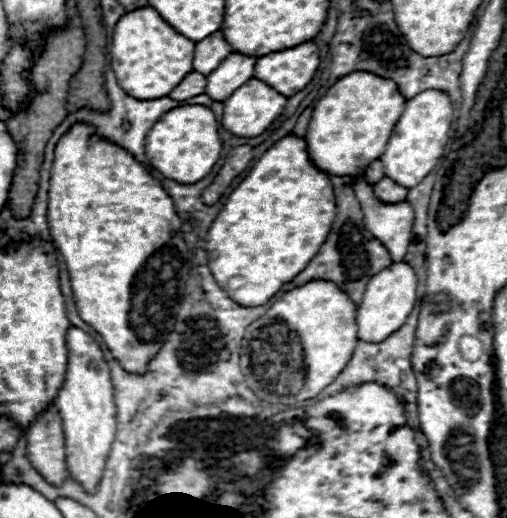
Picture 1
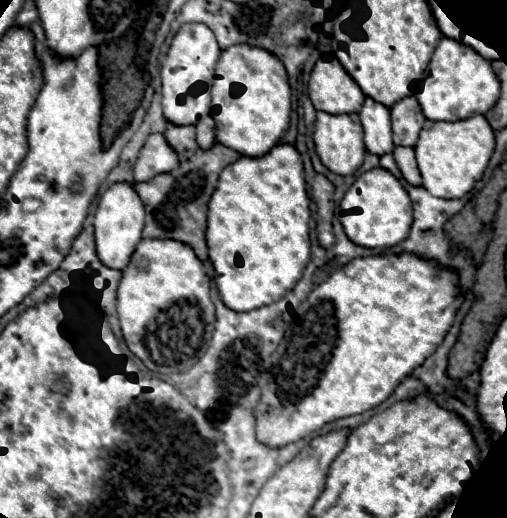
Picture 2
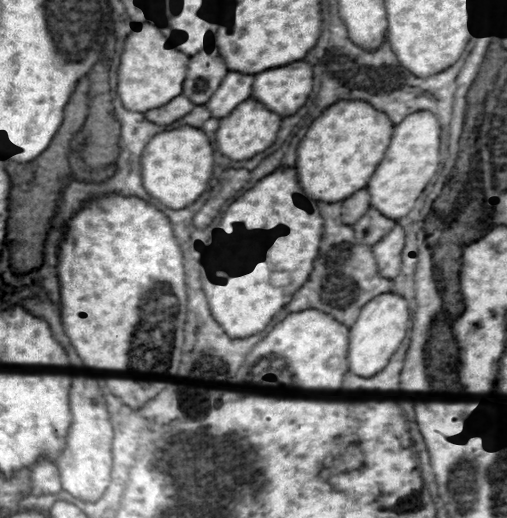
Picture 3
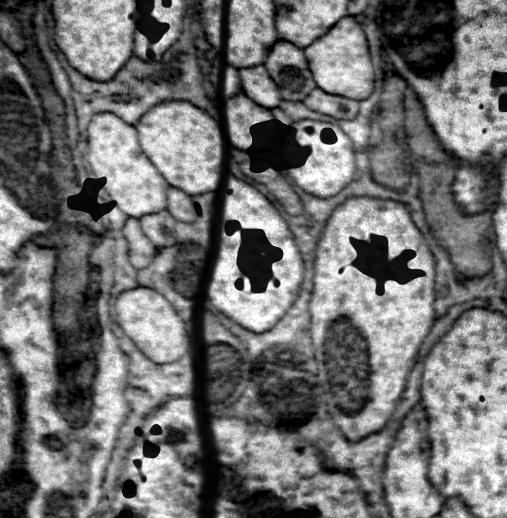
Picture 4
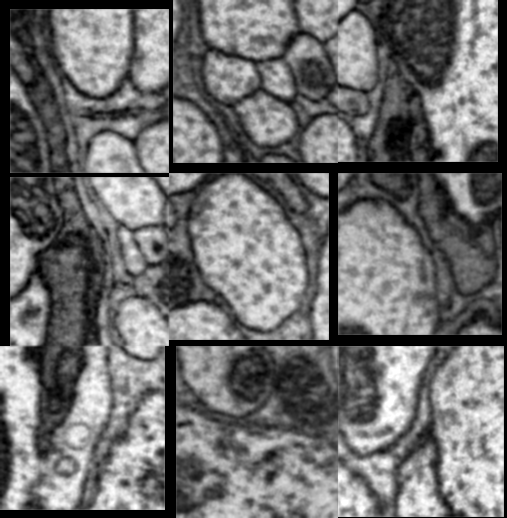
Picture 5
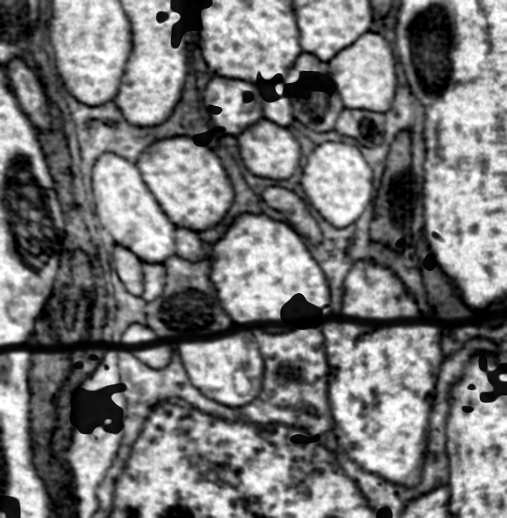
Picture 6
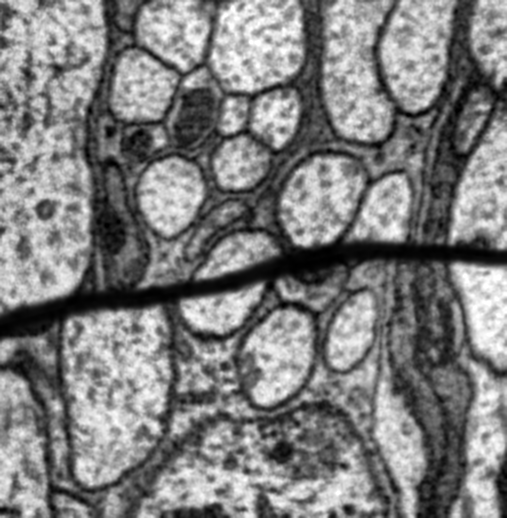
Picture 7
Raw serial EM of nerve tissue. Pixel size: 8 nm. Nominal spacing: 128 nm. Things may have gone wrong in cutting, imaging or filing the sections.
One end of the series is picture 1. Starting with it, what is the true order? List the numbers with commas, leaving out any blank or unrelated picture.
1, 2, 3, 4, 5, 6, 7

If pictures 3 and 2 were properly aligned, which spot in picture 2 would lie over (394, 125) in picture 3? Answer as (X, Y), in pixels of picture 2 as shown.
(221, 60)

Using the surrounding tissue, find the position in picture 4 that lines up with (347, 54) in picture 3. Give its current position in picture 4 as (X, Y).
(171, 46)

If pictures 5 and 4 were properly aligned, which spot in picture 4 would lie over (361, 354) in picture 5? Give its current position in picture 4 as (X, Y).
(355, 355)

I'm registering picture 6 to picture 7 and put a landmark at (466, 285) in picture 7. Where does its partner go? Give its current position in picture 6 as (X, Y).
(38, 326)

